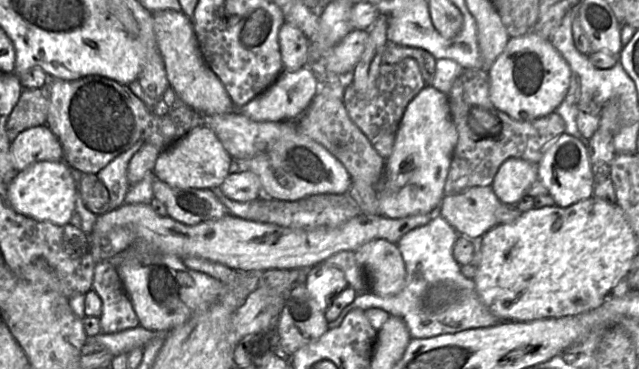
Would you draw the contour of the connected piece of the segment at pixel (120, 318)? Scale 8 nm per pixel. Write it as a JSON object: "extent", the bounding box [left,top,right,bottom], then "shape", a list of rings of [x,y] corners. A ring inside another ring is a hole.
{"extent":[92,261,140,332],"shape":[[[110,261],[96,264],[92,289],[102,300],[99,316],[101,332],[118,332],[140,324],[125,287]]]}

